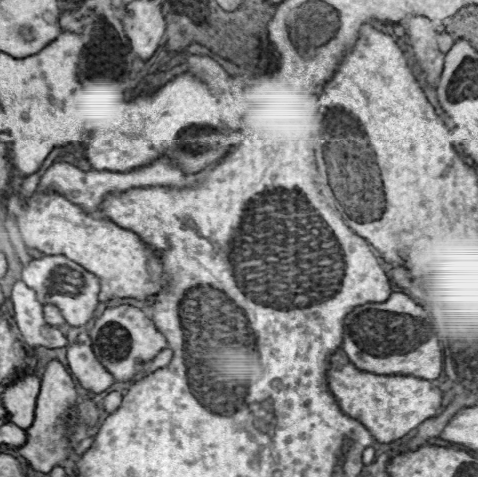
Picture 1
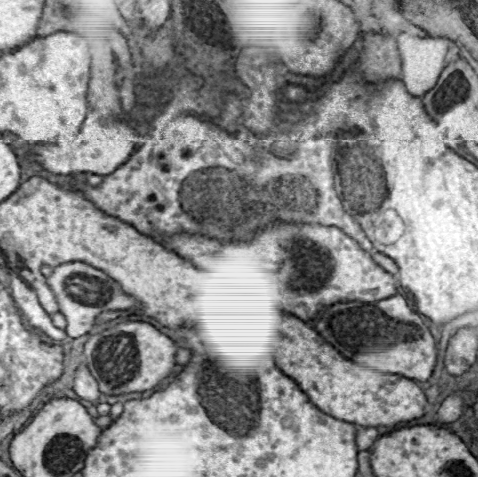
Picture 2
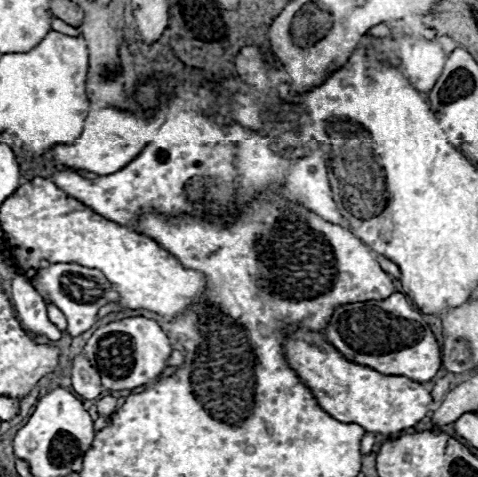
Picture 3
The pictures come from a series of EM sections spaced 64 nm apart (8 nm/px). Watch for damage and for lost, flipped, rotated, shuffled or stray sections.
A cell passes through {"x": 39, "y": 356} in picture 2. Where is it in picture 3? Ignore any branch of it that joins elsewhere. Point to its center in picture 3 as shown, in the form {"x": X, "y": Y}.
{"x": 0, "y": 359}

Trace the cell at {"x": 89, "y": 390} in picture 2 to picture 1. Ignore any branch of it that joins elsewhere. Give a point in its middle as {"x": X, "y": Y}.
{"x": 84, "y": 367}

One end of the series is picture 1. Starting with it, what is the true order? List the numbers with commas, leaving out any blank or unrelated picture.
1, 3, 2

